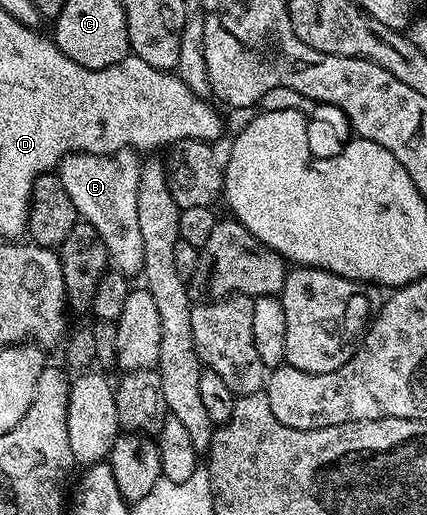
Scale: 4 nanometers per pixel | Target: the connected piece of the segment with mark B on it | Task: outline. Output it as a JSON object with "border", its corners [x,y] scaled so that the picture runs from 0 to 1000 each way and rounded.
{"border":[[[321,295],[171,297],[141,311],[136,342],[185,423],[230,445],[248,468],[260,517],[288,534],[326,536],[333,515],[333,452],[323,445],[323,344],[333,309]]]}

